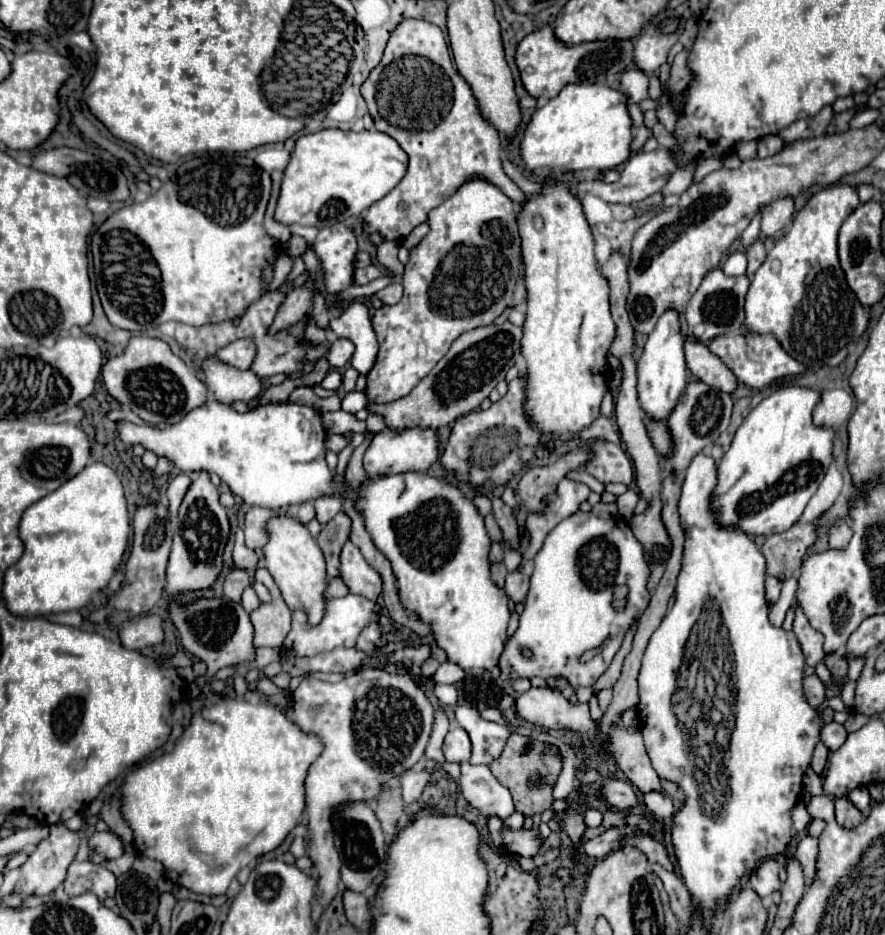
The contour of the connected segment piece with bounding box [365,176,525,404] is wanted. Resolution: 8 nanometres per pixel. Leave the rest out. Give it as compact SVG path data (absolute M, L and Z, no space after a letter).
M475 176L463 182L443 204L429 212L429 234L411 250L403 272L405 294L401 302L383 306L373 316L373 330L379 340L379 354L373 370L367 374L369 402L393 402L407 396L415 384L447 354L451 342L465 330L491 324L505 306L517 306L525 300L521 240L517 232L517 210L513 200L487 178Z

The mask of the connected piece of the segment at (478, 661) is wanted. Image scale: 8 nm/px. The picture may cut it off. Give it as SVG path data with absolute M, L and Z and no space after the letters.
M395 474L371 480L361 488L357 508L363 510L365 526L375 546L391 560L397 574L397 586L401 590L401 602L409 606L423 622L429 622L439 646L447 652L447 658L463 666L465 670L481 668L493 670L499 664L503 652L509 608L507 594L499 590L489 578L489 546L491 540L485 532L483 518L475 504L461 494L459 488L445 484L443 480L429 474Z

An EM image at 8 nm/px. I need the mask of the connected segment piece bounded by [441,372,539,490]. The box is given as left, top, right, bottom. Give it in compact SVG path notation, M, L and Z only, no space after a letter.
M521 372L521 378L509 382L507 394L499 402L491 404L489 410L475 410L455 422L441 454L443 468L451 472L459 482L473 484L477 490L487 482L493 486L507 484L539 446L539 434L527 424L523 416L523 400L525 376Z

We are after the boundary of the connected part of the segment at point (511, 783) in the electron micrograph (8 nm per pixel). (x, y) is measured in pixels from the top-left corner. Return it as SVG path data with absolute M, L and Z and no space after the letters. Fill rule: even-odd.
M511 732L505 748L503 748L503 754L491 762L491 772L493 776L509 788L511 796L513 796L513 802L515 802L515 810L525 814L525 816L533 816L533 814L541 814L545 810L549 810L551 802L553 802L553 796L551 796L551 786L553 782L557 780L559 772L561 772L561 754L559 752L553 752L553 750L547 750L543 742L539 740L533 740L533 738L527 738L527 736L521 736L517 732ZM533 774L541 774L545 778L545 782L549 784L531 784L529 778Z

